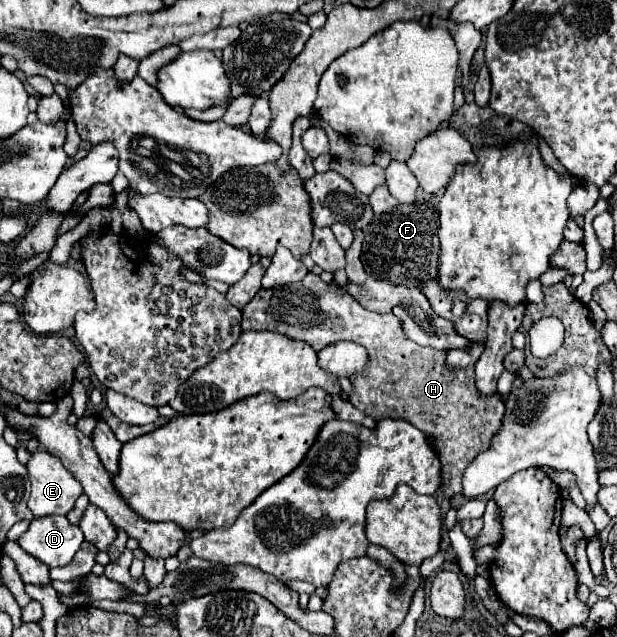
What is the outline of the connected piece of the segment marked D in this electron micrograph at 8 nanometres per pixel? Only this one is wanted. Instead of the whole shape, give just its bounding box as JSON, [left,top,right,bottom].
[17,515,85,567]

